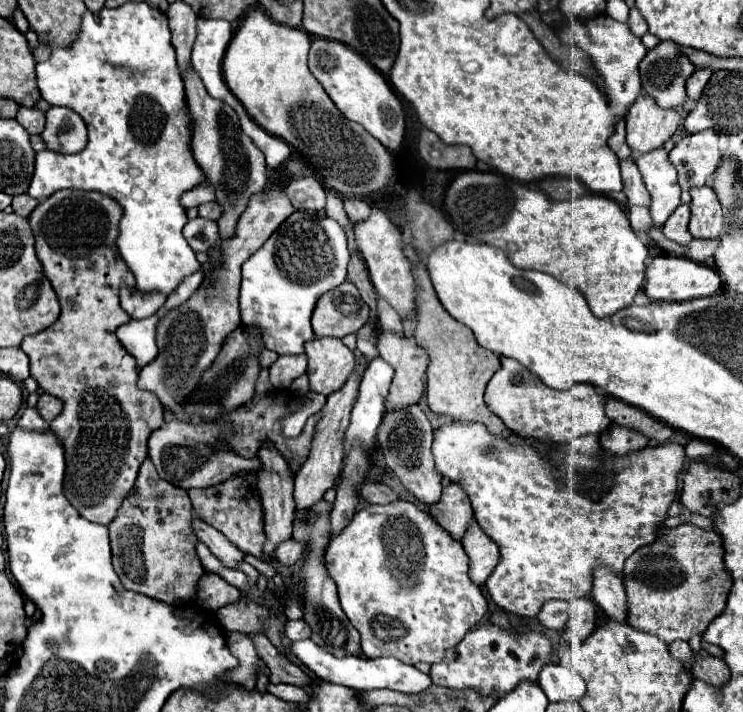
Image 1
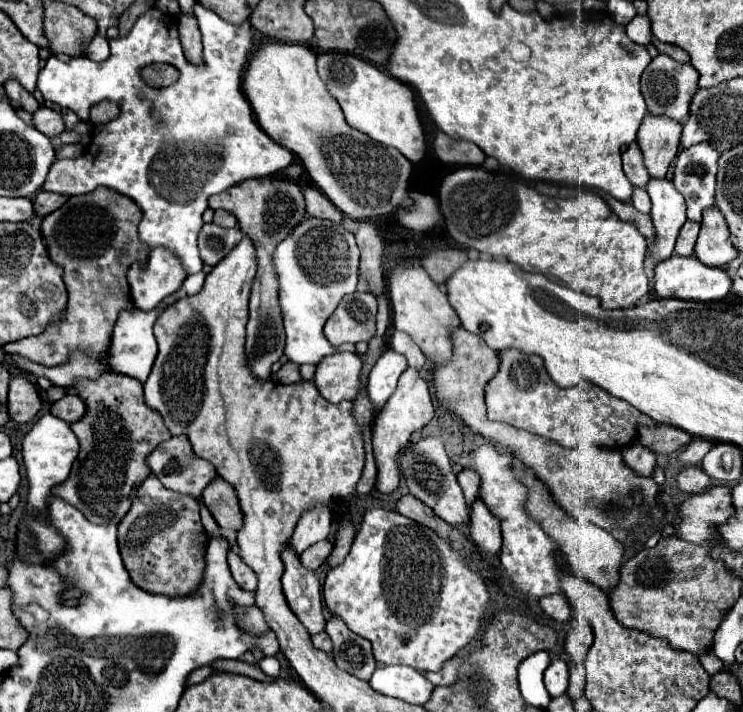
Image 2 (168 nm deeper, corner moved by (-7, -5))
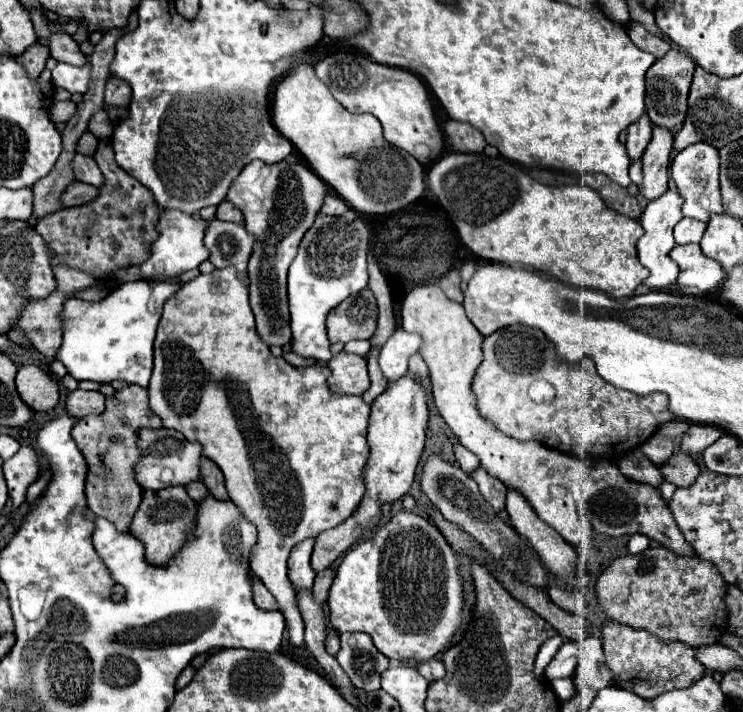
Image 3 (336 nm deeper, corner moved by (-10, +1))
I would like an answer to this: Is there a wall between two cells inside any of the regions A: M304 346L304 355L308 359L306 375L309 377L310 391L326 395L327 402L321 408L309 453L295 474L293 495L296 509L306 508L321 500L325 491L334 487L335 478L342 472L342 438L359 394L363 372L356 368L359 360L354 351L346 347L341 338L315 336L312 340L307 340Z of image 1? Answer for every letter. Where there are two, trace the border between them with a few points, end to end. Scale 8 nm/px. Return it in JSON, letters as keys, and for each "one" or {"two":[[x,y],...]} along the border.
{"A":{"two":[[356,368],[348,375],[339,388],[327,396]]}}

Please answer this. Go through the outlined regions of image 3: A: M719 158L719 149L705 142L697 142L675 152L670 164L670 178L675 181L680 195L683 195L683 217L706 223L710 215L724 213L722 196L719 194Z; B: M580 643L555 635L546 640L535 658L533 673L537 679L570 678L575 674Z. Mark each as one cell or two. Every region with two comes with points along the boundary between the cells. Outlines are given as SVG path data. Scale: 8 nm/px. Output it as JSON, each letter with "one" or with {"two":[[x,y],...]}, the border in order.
{"A":"one","B":{"two":[[565,640],[544,668],[543,675],[545,677]]}}

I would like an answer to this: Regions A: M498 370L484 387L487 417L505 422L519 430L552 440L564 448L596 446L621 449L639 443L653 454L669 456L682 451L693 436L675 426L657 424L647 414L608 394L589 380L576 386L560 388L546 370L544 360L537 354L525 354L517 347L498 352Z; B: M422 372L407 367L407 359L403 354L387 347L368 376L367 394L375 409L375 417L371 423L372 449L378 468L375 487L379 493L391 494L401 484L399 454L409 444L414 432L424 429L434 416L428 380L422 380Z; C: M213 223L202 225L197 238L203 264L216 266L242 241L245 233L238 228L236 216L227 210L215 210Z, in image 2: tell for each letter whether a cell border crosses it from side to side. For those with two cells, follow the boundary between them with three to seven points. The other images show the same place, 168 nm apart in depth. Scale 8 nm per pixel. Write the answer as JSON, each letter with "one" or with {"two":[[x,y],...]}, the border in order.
{"A":{"two":[[657,425],[653,427],[642,425],[637,430],[636,441]]},"B":{"two":[[406,366],[397,379],[394,391],[376,412]]},"C":{"two":[[212,223],[223,227],[237,227]]}}

